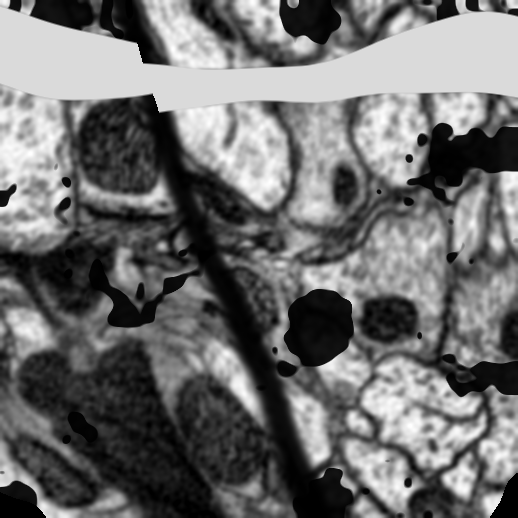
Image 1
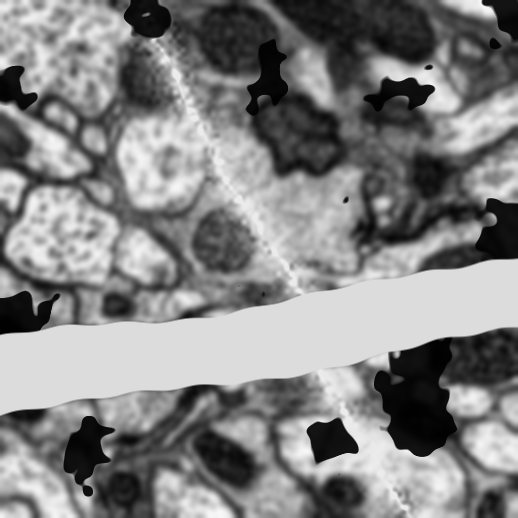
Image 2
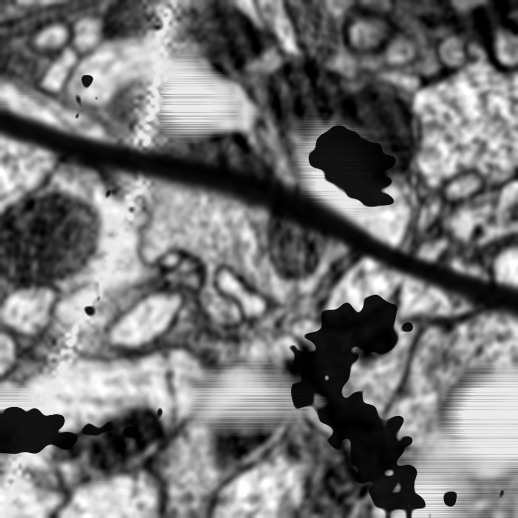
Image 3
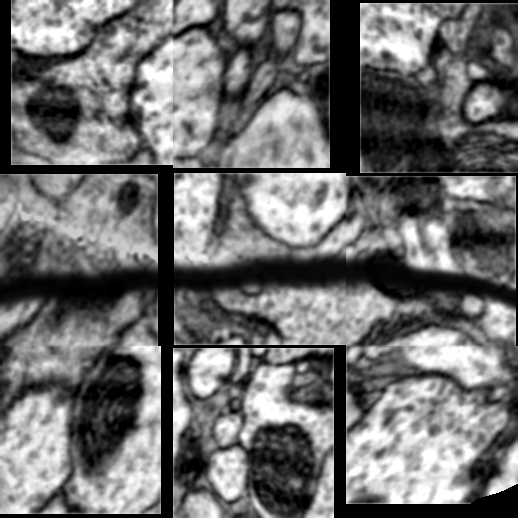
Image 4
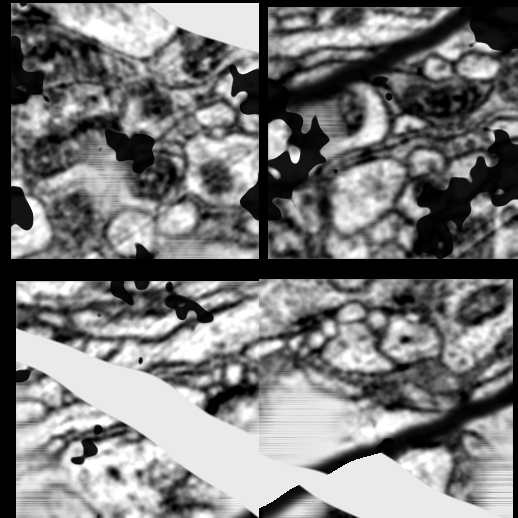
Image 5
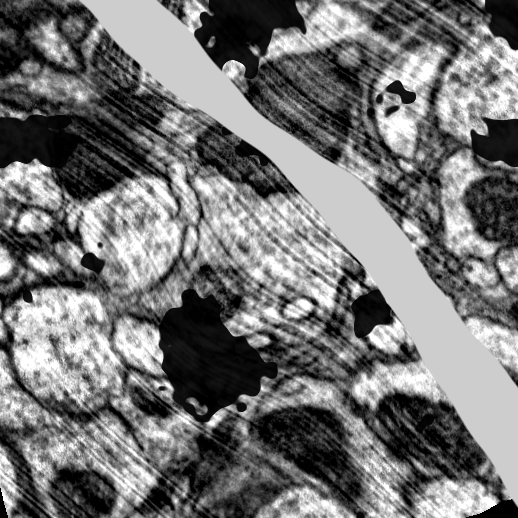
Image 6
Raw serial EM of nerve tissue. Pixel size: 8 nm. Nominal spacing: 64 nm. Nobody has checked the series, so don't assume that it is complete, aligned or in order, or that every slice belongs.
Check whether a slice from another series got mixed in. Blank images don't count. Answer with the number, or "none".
5

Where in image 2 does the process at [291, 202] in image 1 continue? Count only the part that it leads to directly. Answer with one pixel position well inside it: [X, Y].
[236, 453]

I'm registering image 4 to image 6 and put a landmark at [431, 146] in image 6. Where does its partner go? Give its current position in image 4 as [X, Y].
[371, 375]

